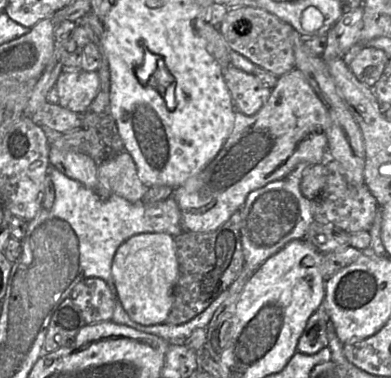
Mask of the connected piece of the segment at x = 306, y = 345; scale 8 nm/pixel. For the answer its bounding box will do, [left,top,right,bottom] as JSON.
[297,307,329,355]

